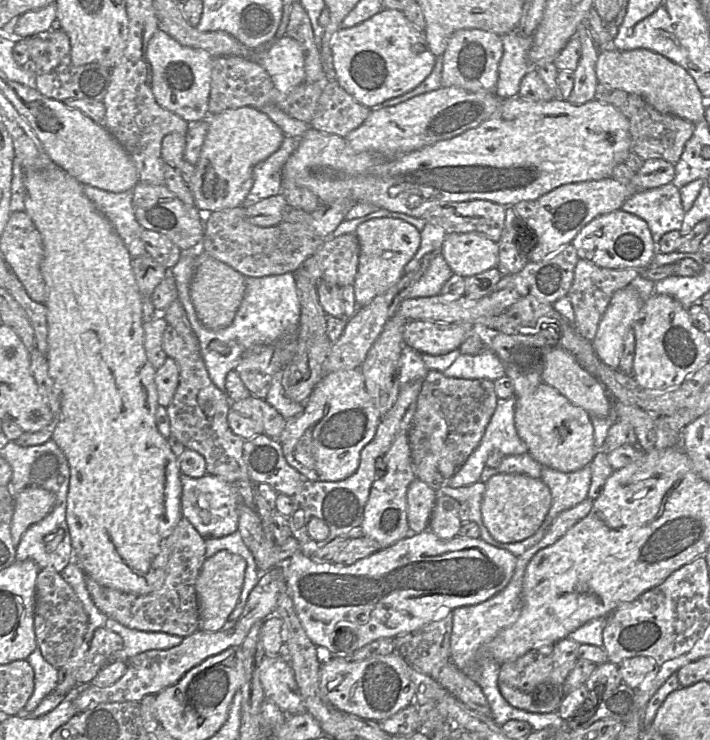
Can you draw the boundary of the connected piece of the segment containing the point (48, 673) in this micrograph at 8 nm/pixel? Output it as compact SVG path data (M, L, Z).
M36 649L26 659L34 670L34 691L24 707L25 712L32 712L40 702L50 695L58 684L58 669L49 664Z

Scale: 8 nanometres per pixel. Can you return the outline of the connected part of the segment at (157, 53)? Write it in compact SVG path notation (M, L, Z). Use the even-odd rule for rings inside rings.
M158 29L147 48L152 68L152 92L157 103L188 122L201 121L209 114L211 73L215 58L203 49L184 46Z

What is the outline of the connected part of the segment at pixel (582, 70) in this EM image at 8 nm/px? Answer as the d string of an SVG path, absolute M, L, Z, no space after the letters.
M581 26L576 36L581 43L581 57L574 73L574 86L567 101L580 105L595 98L597 80L595 65L599 56L599 47L593 42L587 29Z

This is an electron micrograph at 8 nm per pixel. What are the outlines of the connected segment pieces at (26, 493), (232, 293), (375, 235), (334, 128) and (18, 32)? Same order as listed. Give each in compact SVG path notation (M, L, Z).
M27 487L14 495L11 537L15 547L30 526L41 521L53 510L55 502L53 493L37 487Z
M207 253L200 254L190 285L190 297L197 317L204 327L212 331L228 327L242 303L245 289L246 277L243 274Z
M381 217L360 224L355 234L359 241L360 253L354 294L357 305L364 307L403 277L405 266L420 247L421 233L403 220Z
M329 80L318 100L311 128L346 137L369 116L371 109L357 102L339 83Z
M55 3L37 10L27 11L17 18L14 36L16 38L28 38L34 35L45 35L54 27L56 18Z

